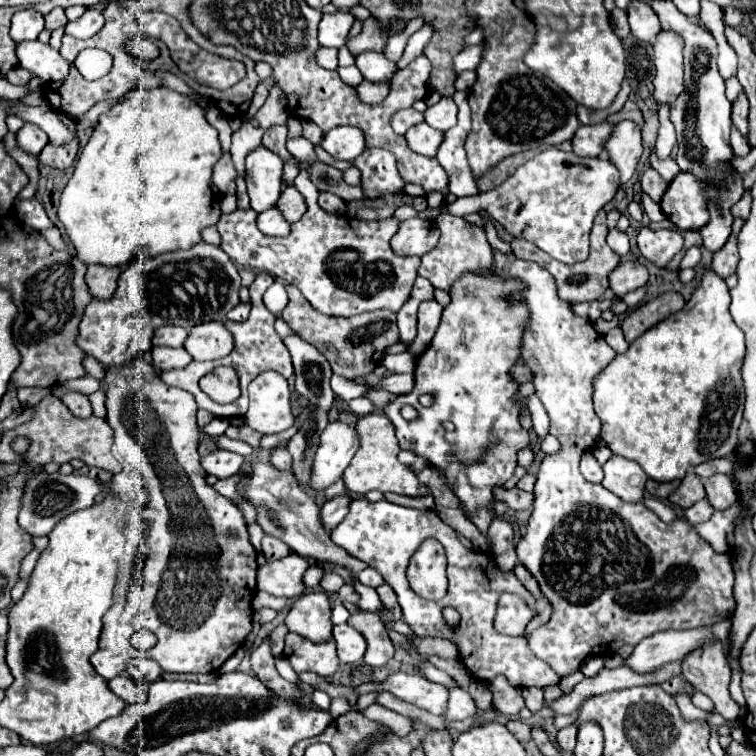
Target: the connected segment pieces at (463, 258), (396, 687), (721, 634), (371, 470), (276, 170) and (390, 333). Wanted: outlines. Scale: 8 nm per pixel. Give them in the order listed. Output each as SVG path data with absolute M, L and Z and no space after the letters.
M439 215L437 225L441 229L441 239L437 247L421 257L419 275L429 279L433 287L449 291L451 283L461 277L467 271L489 271L493 265L493 249L485 237L485 229L467 223L465 219L453 217L453 215Z
M395 673L395 675L387 677L385 681L369 681L369 683L361 683L361 685L353 685L353 689L357 695L389 691L391 695L395 695L407 703L413 703L429 713L441 715L443 709L447 707L449 689L445 685L443 687L431 687L431 685L435 685L435 683L421 675Z
M721 621L715 627L711 625L711 627L699 627L689 631L655 633L643 639L639 645L635 645L631 657L627 657L623 665L639 675L653 673L655 669L661 669L667 663L681 661L691 649L709 643L713 639L721 639L727 645L729 629L731 629L731 621Z
M371 413L371 415L359 417L357 423L355 423L355 429L359 433L359 449L357 449L351 465L343 473L345 487L351 493L365 495L371 489L377 489L381 493L391 491L391 493L409 495L409 497L421 497L421 495L429 493L427 485L421 485L417 481L415 473L411 473L403 463L399 463L397 453L401 449L397 445L397 437L395 437L393 425L391 425L391 421L387 421L387 417L383 417L383 413Z
M259 145L247 155L247 193L251 199L251 209L263 213L271 209L281 193L283 161L277 153Z
M290 284L286 286L289 303L281 313L283 321L303 339L307 339L311 345L315 345L331 363L333 373L345 377L345 379L355 379L361 377L365 373L371 373L383 357L383 349L399 343L399 329L397 329L397 319L395 313L387 311L387 309L377 309L373 313L373 323L371 323L371 315L369 313L361 313L361 315L353 315L353 317L327 317L317 313L309 301L301 295L301 291Z

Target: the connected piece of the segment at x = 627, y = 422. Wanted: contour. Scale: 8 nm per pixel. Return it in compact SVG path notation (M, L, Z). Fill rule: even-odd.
M705 273L703 277L703 283L695 289L693 297L685 303L685 307L663 319L659 325L651 327L647 333L643 333L641 337L637 337L629 349L623 353L623 355L617 355L593 381L593 403L595 403L595 413L597 417L601 419L601 439L607 441L607 447L615 453L615 455L621 455L625 459L631 459L631 461L637 461L641 465L641 469L655 481L673 481L673 479L681 479L689 467L695 467L699 463L705 463L709 459L715 459L715 457L731 457L735 447L737 447L737 429L741 425L741 415L743 415L743 399L745 399L745 393L743 393L743 381L741 381L741 365L743 365L743 355L745 355L745 337L743 337L743 331L735 325L735 321L731 319L729 315L729 291L727 291L727 285L721 277L717 277L715 273ZM727 379L731 379L731 395L717 395L719 391L719 385L725 383Z

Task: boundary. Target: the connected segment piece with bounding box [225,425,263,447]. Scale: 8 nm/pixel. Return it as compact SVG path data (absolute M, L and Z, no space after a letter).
M243 425L243 427L229 427L229 429L225 431L225 435L231 437L231 439L245 441L245 443L249 443L251 447L259 447L259 439L263 437L261 433L255 433L249 425Z

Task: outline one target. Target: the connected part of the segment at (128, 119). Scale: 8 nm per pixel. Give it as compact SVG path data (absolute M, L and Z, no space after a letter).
M159 87L159 89L135 89L129 95L123 97L121 103L117 103L111 111L107 111L105 115L99 117L99 123L95 125L95 131L89 139L89 143L83 147L75 171L61 195L61 203L57 209L57 217L59 221L65 225L65 233L71 241L71 245L75 247L77 259L83 261L85 265L103 265L103 267L125 267L127 263L135 261L135 257L157 257L161 253L169 253L169 251L179 251L179 249L191 249L193 245L197 245L201 241L201 231L205 227L211 227L219 221L221 217L221 209L219 209L219 191L215 189L211 175L213 175L213 167L215 163L221 159L221 147L219 147L219 139L217 139L217 129L213 125L207 123L205 119L205 111L191 101L189 97L167 89L167 87Z

